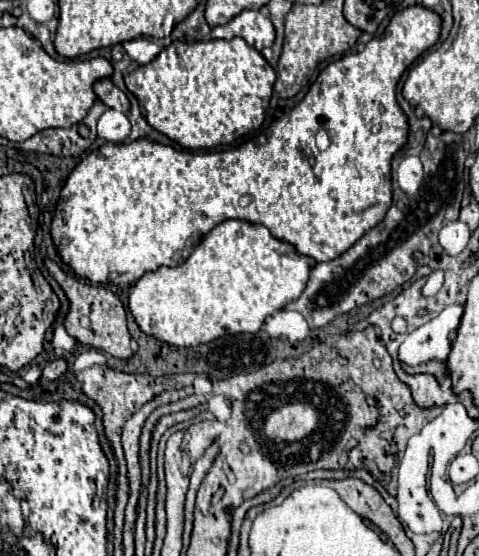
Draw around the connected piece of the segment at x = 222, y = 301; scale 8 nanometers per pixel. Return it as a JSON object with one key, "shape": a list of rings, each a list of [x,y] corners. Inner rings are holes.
{"shape":[[[225,220],[181,266],[143,274],[131,288],[129,308],[145,334],[193,348],[227,334],[257,332],[267,316],[301,296],[311,266],[309,256],[299,254],[293,244],[273,238],[265,226]]]}

